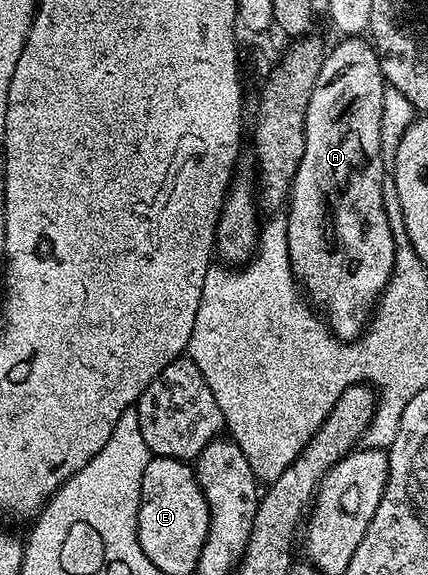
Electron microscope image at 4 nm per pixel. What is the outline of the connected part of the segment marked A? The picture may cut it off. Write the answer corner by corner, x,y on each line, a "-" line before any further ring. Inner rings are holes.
350,36
339,42
327,49
322,70
318,70
318,82
314,82
314,94
310,94
310,106
306,106
305,153
293,180
286,215
293,272
301,285
307,291
310,289
309,297
326,309
325,317
333,333
349,340
359,335
368,311
375,307
390,282
396,265
396,243
384,209
386,160
382,155
382,106
386,81
376,50
367,39

